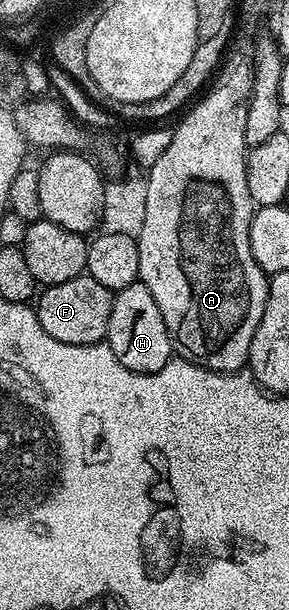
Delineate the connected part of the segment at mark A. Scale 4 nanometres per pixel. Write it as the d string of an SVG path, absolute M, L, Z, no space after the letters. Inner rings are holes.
M233 53L222 62L217 73L219 78L216 79L215 86L211 90L208 88L182 114L182 117L184 116L183 122L177 127L174 126L171 142L169 147L165 147L165 151L161 151L161 159L157 159L157 163L153 163L146 170L145 182L148 185L148 191L145 198L145 217L143 225L138 226L137 229L139 281L147 288L149 295L153 295L153 299L157 299L157 307L161 310L161 319L165 319L165 327L171 333L178 352L179 349L183 352L180 353L182 360L191 361L194 365L200 365L206 369L218 369L220 373L237 373L248 364L249 347L253 343L253 335L261 323L261 315L265 311L269 284L268 274L264 273L261 267L257 267L257 259L253 259L253 251L249 247L249 227L251 226L253 202L249 195L249 185L247 183L249 146L245 139L245 119L247 118L247 108L251 98L251 88L255 82L255 67L252 58L248 54L246 57L243 53Z

